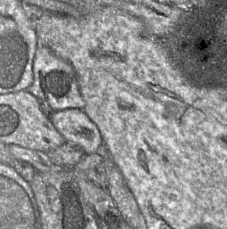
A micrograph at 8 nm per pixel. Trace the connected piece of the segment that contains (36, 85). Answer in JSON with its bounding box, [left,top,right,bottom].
[27,46,85,111]

